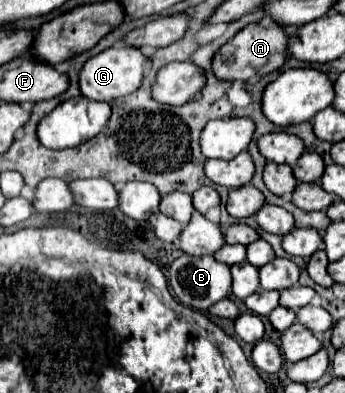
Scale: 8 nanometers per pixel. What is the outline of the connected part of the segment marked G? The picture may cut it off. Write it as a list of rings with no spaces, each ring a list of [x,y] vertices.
[[[122,44],[106,48],[104,52],[86,60],[86,64],[82,66],[82,70],[78,74],[80,94],[90,100],[98,100],[98,102],[112,102],[116,98],[128,96],[130,92],[138,90],[138,86],[142,82],[142,72],[144,72],[146,60],[148,58],[142,56],[138,48],[130,48],[130,46],[122,46]]]

